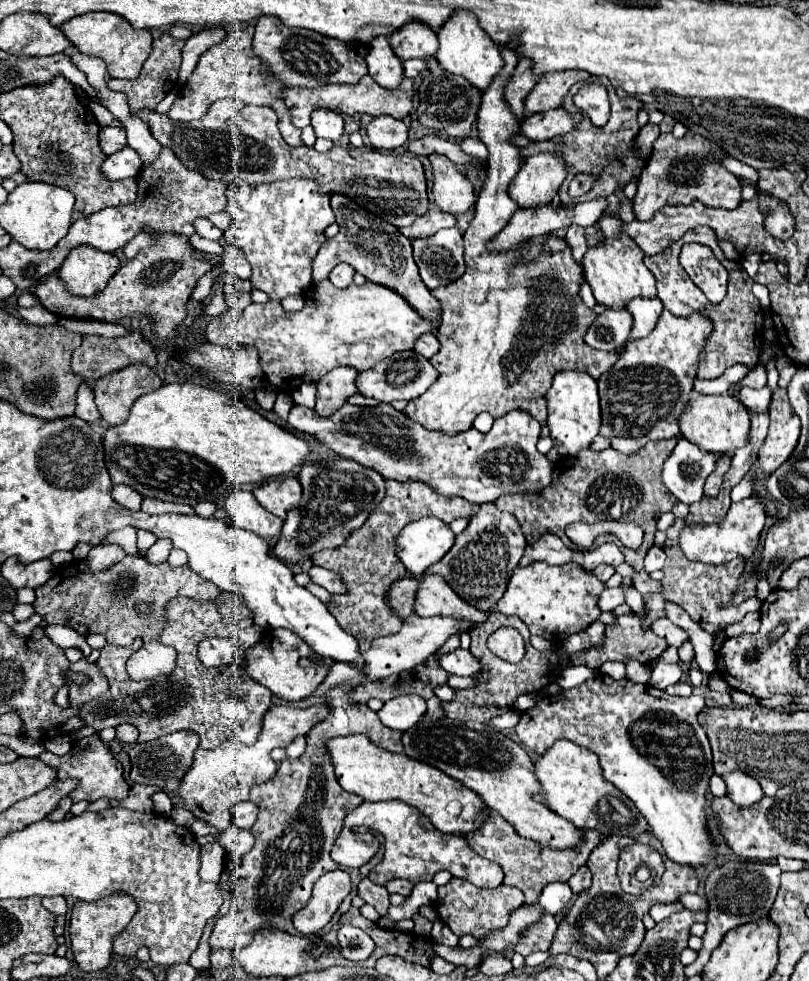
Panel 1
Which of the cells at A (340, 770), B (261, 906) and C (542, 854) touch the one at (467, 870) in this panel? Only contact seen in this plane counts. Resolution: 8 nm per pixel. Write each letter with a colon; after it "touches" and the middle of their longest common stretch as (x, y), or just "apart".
A: touches (419, 811)
B: touches (351, 810)
C: touches (485, 857)

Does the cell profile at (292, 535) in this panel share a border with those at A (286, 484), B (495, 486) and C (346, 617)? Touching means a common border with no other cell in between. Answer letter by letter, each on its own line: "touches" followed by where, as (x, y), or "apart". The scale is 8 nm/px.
A: touches (299, 500)
B: touches (363, 465)
C: touches (354, 529)

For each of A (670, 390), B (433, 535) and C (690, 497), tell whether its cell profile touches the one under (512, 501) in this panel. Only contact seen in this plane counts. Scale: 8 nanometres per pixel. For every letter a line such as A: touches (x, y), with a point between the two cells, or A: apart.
A: touches (643, 446)
B: apart
C: touches (668, 489)

